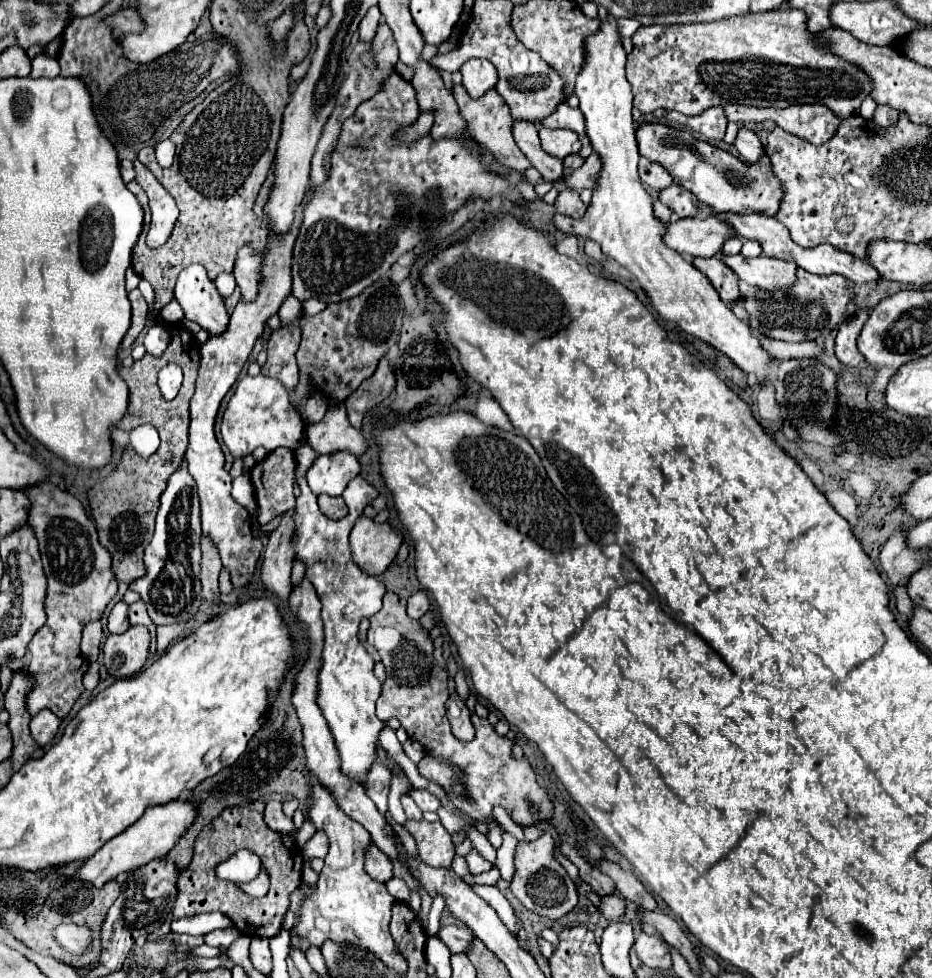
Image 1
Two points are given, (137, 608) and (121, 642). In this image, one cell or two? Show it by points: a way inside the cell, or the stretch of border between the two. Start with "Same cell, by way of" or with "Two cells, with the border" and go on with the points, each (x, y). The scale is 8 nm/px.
Two cells, with the border (131, 626), (141, 625), (148, 628), (149, 634), (151, 635), (151, 645), (149, 648), (148, 658), (149, 661)

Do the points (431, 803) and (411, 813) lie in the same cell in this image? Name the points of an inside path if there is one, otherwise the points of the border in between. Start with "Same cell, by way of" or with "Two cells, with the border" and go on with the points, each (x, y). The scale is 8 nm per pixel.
Two cells, with the border (408, 794), (416, 802), (416, 805), (418, 805), (418, 807), (423, 812)

